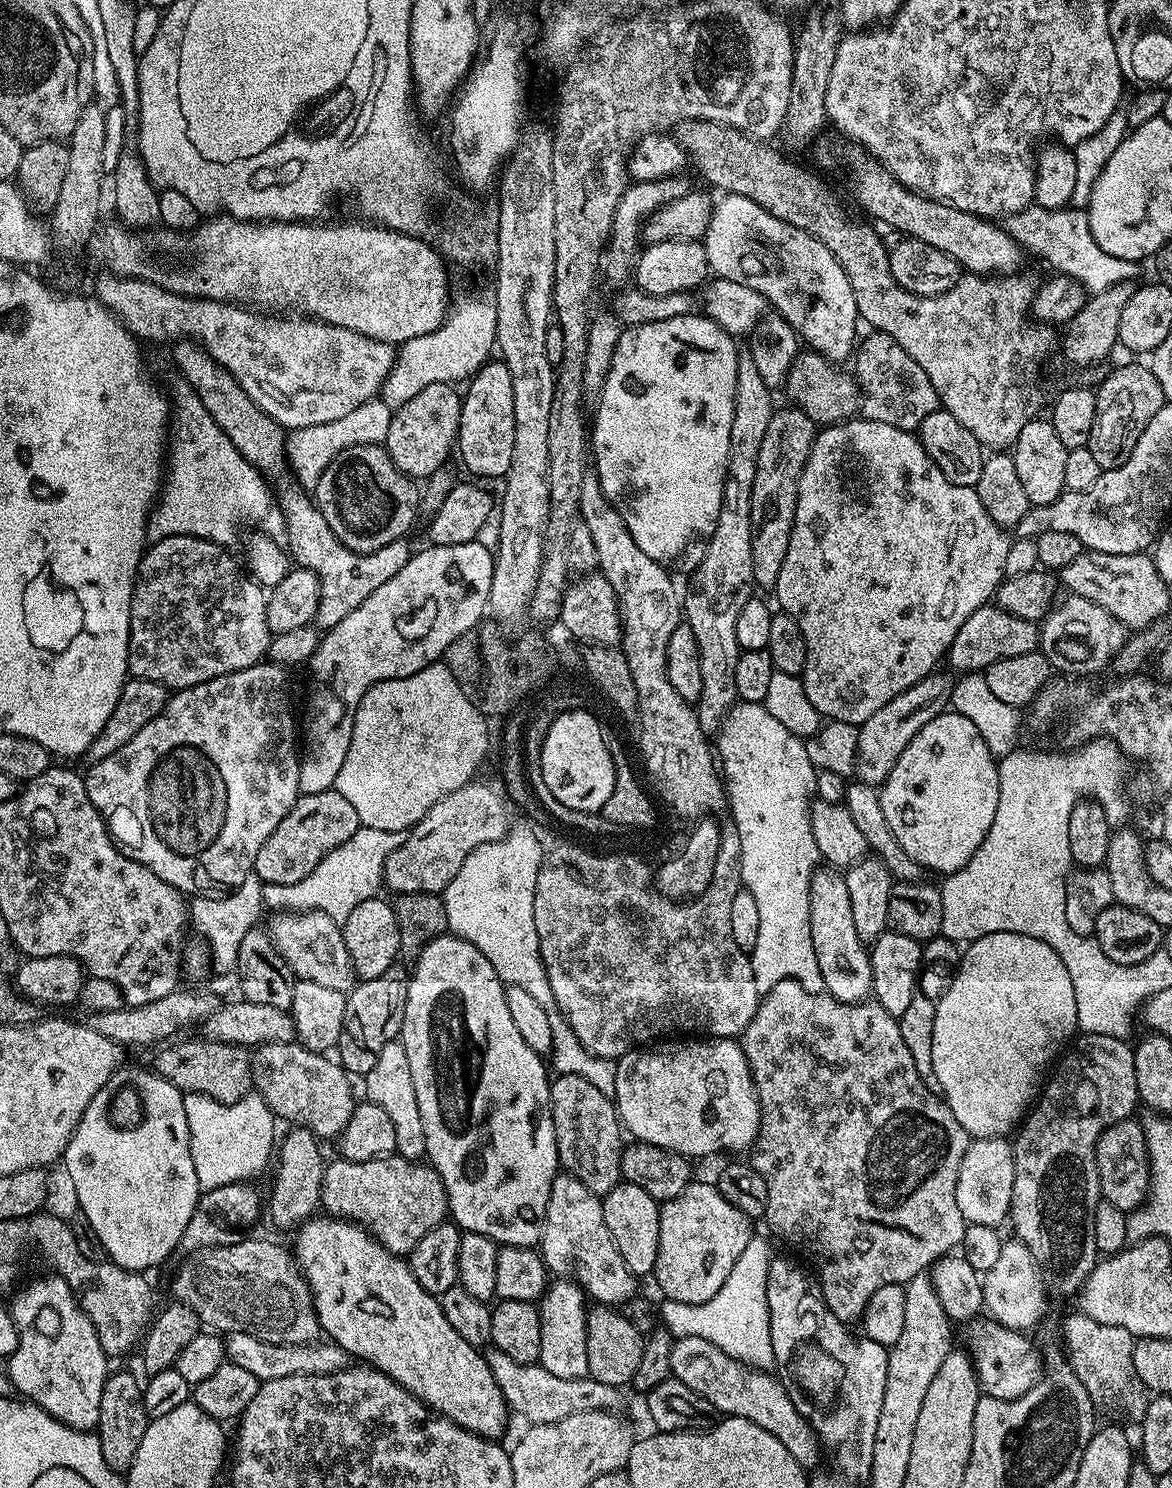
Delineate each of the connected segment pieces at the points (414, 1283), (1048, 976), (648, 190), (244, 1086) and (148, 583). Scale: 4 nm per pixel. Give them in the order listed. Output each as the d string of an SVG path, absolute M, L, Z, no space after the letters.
M320 1214L311 1220L304 1221L295 1233L295 1236L296 1248L294 1247L294 1259L299 1264L300 1270L304 1274L304 1279L308 1282L308 1287L312 1289L312 1301L316 1304L316 1317L320 1323L320 1329L331 1343L337 1344L342 1350L346 1350L349 1357L356 1359L357 1356L360 1359L357 1361L375 1368L378 1372L386 1373L393 1382L401 1384L410 1395L416 1396L426 1407L431 1408L433 1412L444 1416L448 1420L453 1420L455 1424L462 1426L467 1432L485 1436L487 1440L499 1441L501 1439L500 1435L503 1434L504 1427L508 1424L510 1409L507 1402L504 1401L504 1391L500 1389L498 1382L494 1382L494 1374L490 1374L490 1366L488 1365L485 1353L479 1348L470 1346L470 1342L465 1342L454 1331L454 1326L450 1326L450 1322L446 1322L446 1314L442 1314L439 1299L430 1295L420 1285L418 1278L414 1278L412 1269L408 1267L407 1259L395 1256L390 1250L383 1248L360 1225L354 1224L350 1220L333 1218L327 1214Z
M1009 932L986 934L982 938L971 941L963 949L958 971L960 973L953 978L952 985L936 1000L932 1045L934 1046L934 1070L938 1074L938 1082L942 1082L942 1099L954 1114L954 1118L958 1118L962 1130L968 1132L969 1137L978 1140L995 1136L1007 1137L1027 1117L1034 1101L1041 1095L1046 1073L1053 1067L1057 1057L1065 1051L1069 1041L1077 1035L1078 1002L1074 1002L1074 982L1070 982L1070 974L1066 966L1062 966L1062 958L1058 958L1058 954L1054 954L1054 950L1046 946L1046 942L1038 942L1038 938L1026 938L1026 934L1010 934Z
M667 176L664 180L650 180L644 183L629 183L627 190L622 194L620 205L616 208L614 222L612 223L612 235L608 237L608 243L604 245L604 251L600 254L600 270L603 279L608 279L612 284L623 285L624 279L631 277L634 265L638 259L638 247L636 240L641 239L645 220L655 214L662 206L682 198L689 191L690 184L680 176Z
M195 1038L181 1044L169 1043L156 1056L154 1070L179 1092L197 1092L223 1104L233 1104L253 1091L252 1052L243 1044L223 1044L213 1040Z
M171 536L165 540L155 541L145 551L140 559L140 565L136 571L136 585L132 588L132 601L130 602L130 642L128 643L128 675L132 677L125 681L118 705L114 708L114 713L110 714L110 720L103 727L102 733L91 743L86 756L91 763L101 761L102 758L109 757L115 751L120 750L126 742L134 738L138 730L154 718L160 716L161 711L168 703L169 691L198 686L202 682L210 682L210 678L222 678L226 674L234 674L238 670L246 670L250 666L261 663L268 655L268 645L271 644L274 633L266 622L266 592L261 585L252 579L251 575L243 567L236 565L236 560L231 556L227 547L215 544L209 540L203 540L197 536Z

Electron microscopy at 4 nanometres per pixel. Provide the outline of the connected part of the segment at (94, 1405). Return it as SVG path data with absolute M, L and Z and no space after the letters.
M48 1274L41 1280L32 1280L13 1298L10 1304L12 1321L16 1323L16 1332L20 1336L20 1345L14 1354L7 1357L6 1373L12 1381L13 1389L23 1399L38 1404L42 1410L49 1412L55 1420L66 1426L81 1430L92 1430L97 1427L98 1414L102 1410L102 1386L106 1369L106 1357L96 1327L92 1319L80 1311L80 1302L72 1287L65 1284L61 1276Z

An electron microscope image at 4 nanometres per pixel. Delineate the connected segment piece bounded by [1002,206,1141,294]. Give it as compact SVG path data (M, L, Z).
M1033 206L1013 216L1003 217L1002 227L1008 231L1010 238L1014 238L1014 242L1020 244L1025 253L1032 255L1033 252L1034 255L1041 256L1050 267L1056 268L1052 270L1062 275L1068 275L1071 280L1077 280L1088 294L1110 290L1112 286L1118 286L1127 280L1135 281L1136 275L1140 272L1141 265L1137 261L1114 258L1114 254L1106 254L1106 250L1102 250L1102 246L1098 246L1098 242L1094 240L1094 234L1090 230L1088 213L1082 208L1069 206L1051 209Z

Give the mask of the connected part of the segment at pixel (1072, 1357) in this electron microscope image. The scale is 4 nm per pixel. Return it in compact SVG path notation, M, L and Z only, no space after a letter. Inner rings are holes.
M1075 1314L1064 1324L1063 1351L1067 1363L1086 1386L1086 1394L1090 1394L1090 1402L1097 1413L1113 1416L1113 1421L1144 1419L1146 1406L1150 1399L1148 1387L1138 1378L1138 1370L1134 1370L1134 1354L1132 1346L1134 1337L1130 1330L1122 1330L1122 1326L1106 1326L1102 1322L1094 1322L1094 1318L1083 1314Z

